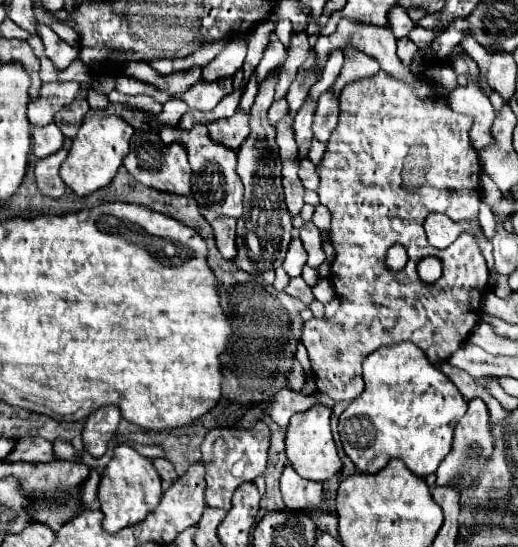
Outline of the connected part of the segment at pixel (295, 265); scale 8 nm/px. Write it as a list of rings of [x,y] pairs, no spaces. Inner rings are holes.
[[[271,78],[259,88],[255,104],[249,112],[251,132],[237,152],[237,174],[241,176],[241,180],[245,184],[245,196],[243,196],[245,212],[237,220],[239,254],[235,258],[235,264],[245,272],[267,272],[267,270],[275,270],[283,264],[285,272],[291,278],[295,278],[295,276],[301,276],[301,270],[307,262],[307,252],[303,248],[301,238],[291,240],[293,224],[291,224],[291,214],[287,212],[287,206],[283,202],[281,164],[279,164],[279,156],[277,156],[275,128],[267,122],[267,110],[273,102],[275,82],[277,82],[277,78]],[[285,254],[287,254],[287,258],[285,258]]]

